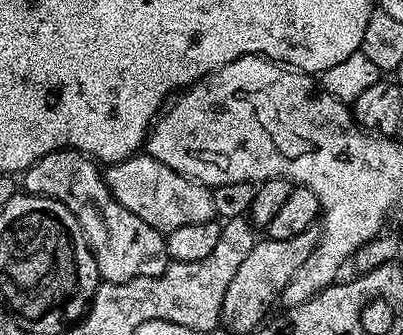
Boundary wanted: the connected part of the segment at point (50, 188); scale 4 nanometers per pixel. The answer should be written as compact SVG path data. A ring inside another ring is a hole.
M58 149L29 166L22 174L21 185L26 192L57 199L73 211L95 255L99 276L104 282L120 285L138 277L161 275L169 264L166 236L126 209L111 194L107 178L101 169L99 173L98 168L100 166L86 153L78 153L76 149Z

